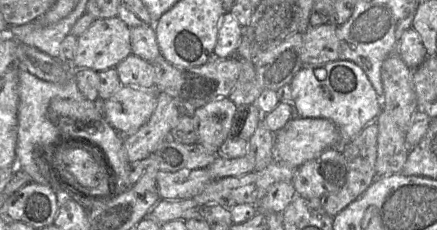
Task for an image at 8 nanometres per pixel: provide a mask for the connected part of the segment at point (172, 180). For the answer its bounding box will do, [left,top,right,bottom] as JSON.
[157,168,213,199]

